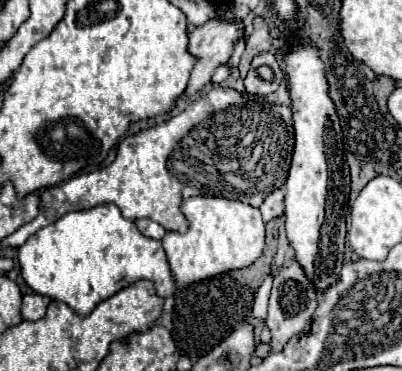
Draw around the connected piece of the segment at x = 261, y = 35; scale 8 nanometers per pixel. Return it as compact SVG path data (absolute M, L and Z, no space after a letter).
M256 17L256 19L254 19L254 31L252 31L252 35L246 39L246 51L244 51L244 55L242 55L242 59L240 59L240 65L238 65L242 79L244 79L246 73L248 73L250 61L252 61L256 55L260 55L260 53L270 51L270 47L272 47L272 45L270 45L270 35L268 35L268 25L266 25L266 21L262 17Z

